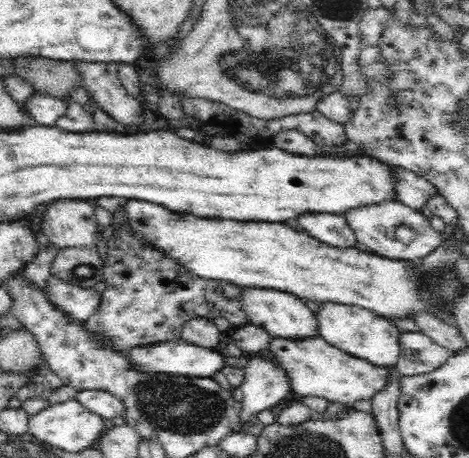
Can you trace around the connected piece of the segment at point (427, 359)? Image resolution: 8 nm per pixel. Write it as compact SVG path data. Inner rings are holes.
M401 332L398 344L400 349L396 366L403 376L434 371L446 363L452 355L452 352L438 345L422 332Z

